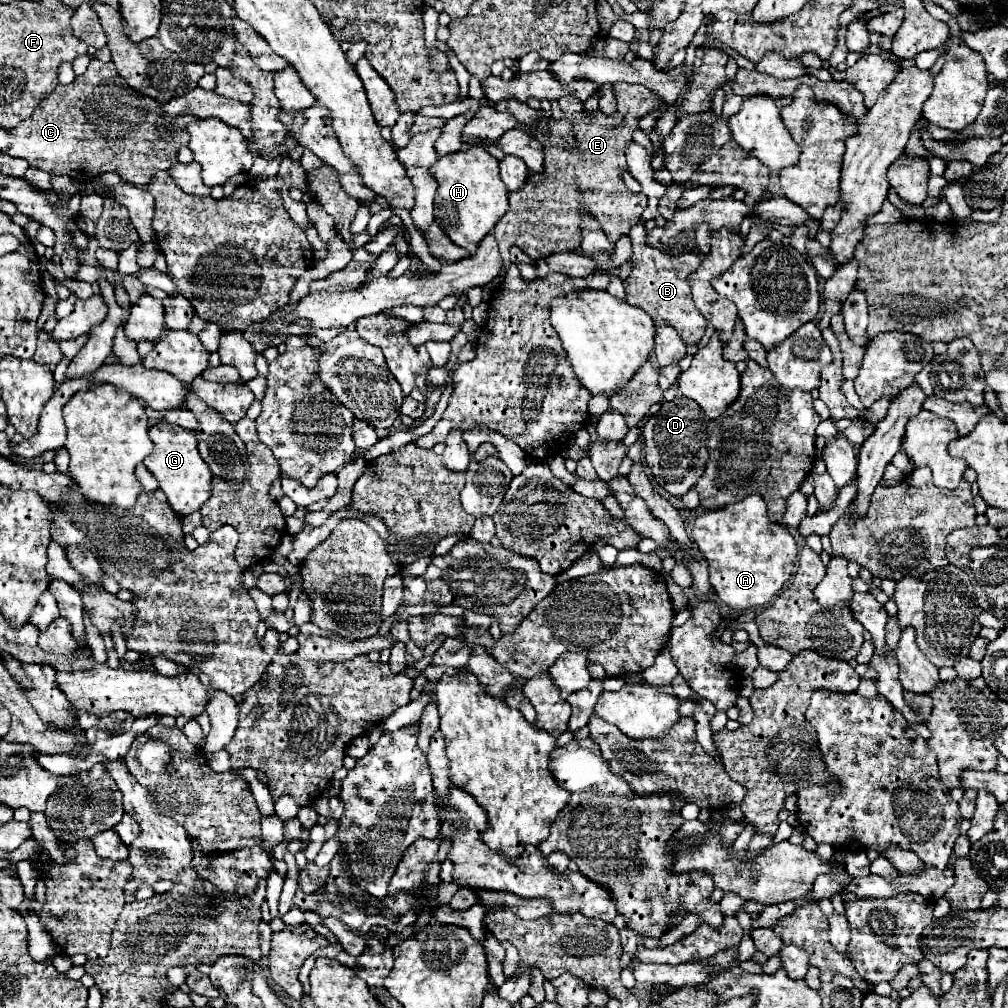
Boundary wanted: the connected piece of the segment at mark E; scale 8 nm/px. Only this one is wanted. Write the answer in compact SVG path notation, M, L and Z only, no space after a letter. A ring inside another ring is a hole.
M471 77L469 81L469 97L480 98L480 108L472 121L464 127L464 141L495 141L508 129L520 127L530 137L536 137L544 147L544 171L528 175L522 189L510 193L510 209L494 227L494 237L500 245L500 253L504 263L500 277L506 274L511 265L510 247L522 247L532 259L544 259L552 253L572 251L578 249L582 243L582 229L580 221L584 217L584 209L588 217L600 223L602 231L606 233L610 243L616 243L618 237L628 233L632 225L640 219L642 211L646 209L646 195L632 193L624 183L624 173L628 171L626 165L626 147L632 143L632 135L638 129L638 123L650 111L664 113L668 105L656 97L652 91L632 91L630 83L614 83L614 97L618 101L616 113L604 111L578 111L578 113L564 113L562 119L554 119L540 113L540 119L548 121L548 133L540 127L524 127L516 121L510 111L494 111L485 99L480 81Z

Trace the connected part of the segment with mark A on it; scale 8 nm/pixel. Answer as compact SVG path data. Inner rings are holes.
M756 493L748 495L744 501L696 517L692 541L710 563L710 583L716 595L734 611L754 609L776 597L790 579L798 559L792 533L778 523L770 523L766 503Z

